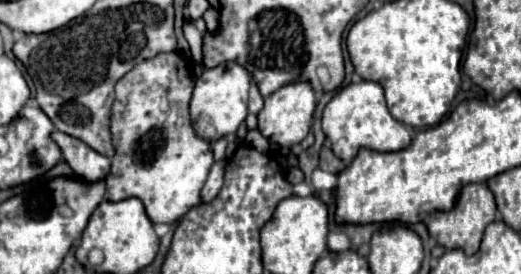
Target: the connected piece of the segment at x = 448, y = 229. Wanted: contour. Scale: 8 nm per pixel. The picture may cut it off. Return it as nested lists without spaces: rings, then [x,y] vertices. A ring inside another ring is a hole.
[[[470,183],[464,185],[460,197],[452,211],[434,211],[428,217],[428,233],[438,241],[438,245],[446,249],[462,249],[466,255],[474,255],[480,247],[482,233],[488,223],[496,219],[496,201],[494,193],[486,183]]]

